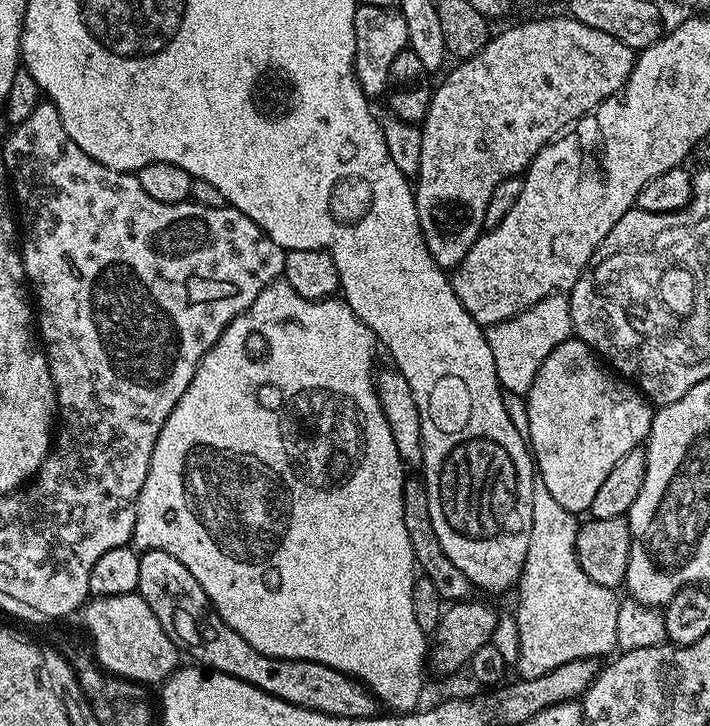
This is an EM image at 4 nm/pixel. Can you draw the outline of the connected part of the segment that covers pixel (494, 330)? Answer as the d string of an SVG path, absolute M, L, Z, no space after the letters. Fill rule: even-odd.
M557 294L542 298L514 318L487 325L486 335L494 354L501 389L513 396L524 396L530 390L542 362L546 362L550 350L573 335L568 297Z

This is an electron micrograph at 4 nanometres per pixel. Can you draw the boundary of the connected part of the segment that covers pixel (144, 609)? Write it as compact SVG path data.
M139 591L89 599L82 609L83 616L96 663L115 676L125 676L145 686L160 686L181 667L181 649L176 647L170 634L162 630L162 622L154 618L154 610L146 606Z

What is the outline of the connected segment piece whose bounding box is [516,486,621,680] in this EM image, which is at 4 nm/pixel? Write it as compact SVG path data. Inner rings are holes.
M538 486L532 495L532 529L526 550L526 562L518 581L520 601L516 604L516 640L520 643L520 673L525 680L538 678L542 666L555 666L573 659L572 648L604 648L616 644L618 612L621 605L617 593L606 586L598 586L586 575L578 562L576 539L581 521L577 513L566 510L550 498L550 490Z

